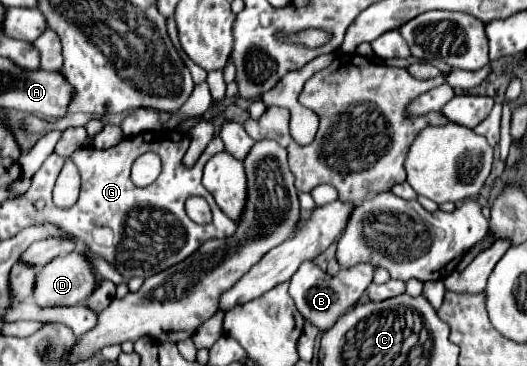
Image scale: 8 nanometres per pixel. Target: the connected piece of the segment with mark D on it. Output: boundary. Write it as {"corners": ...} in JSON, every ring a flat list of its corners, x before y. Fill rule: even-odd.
{"corners":[[73,252,45,264,35,278,33,300,41,308,75,306,83,302,95,286,95,276,87,258]]}

